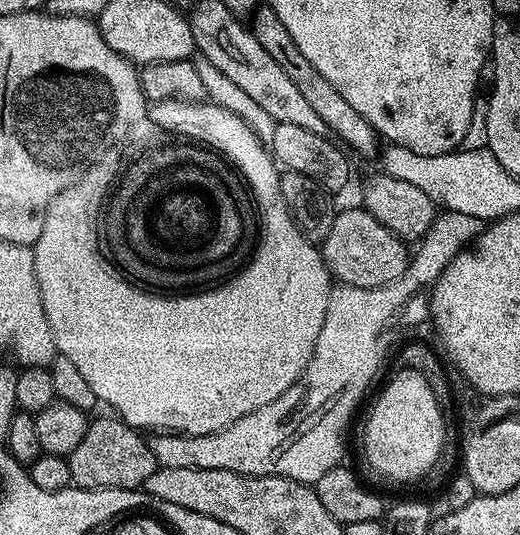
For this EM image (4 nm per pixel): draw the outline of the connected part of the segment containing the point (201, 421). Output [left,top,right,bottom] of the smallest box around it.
[33,101,331,437]

